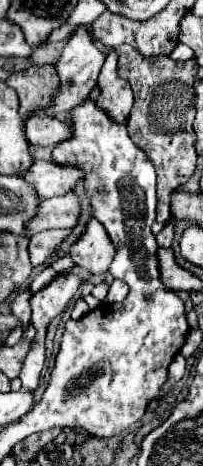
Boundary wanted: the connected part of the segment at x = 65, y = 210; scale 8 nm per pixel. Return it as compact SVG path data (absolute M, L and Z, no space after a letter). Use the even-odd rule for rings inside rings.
M67 193L65 197L45 199L39 205L39 213L29 223L29 235L39 233L43 229L61 229L75 227L79 221L81 203L75 193Z

